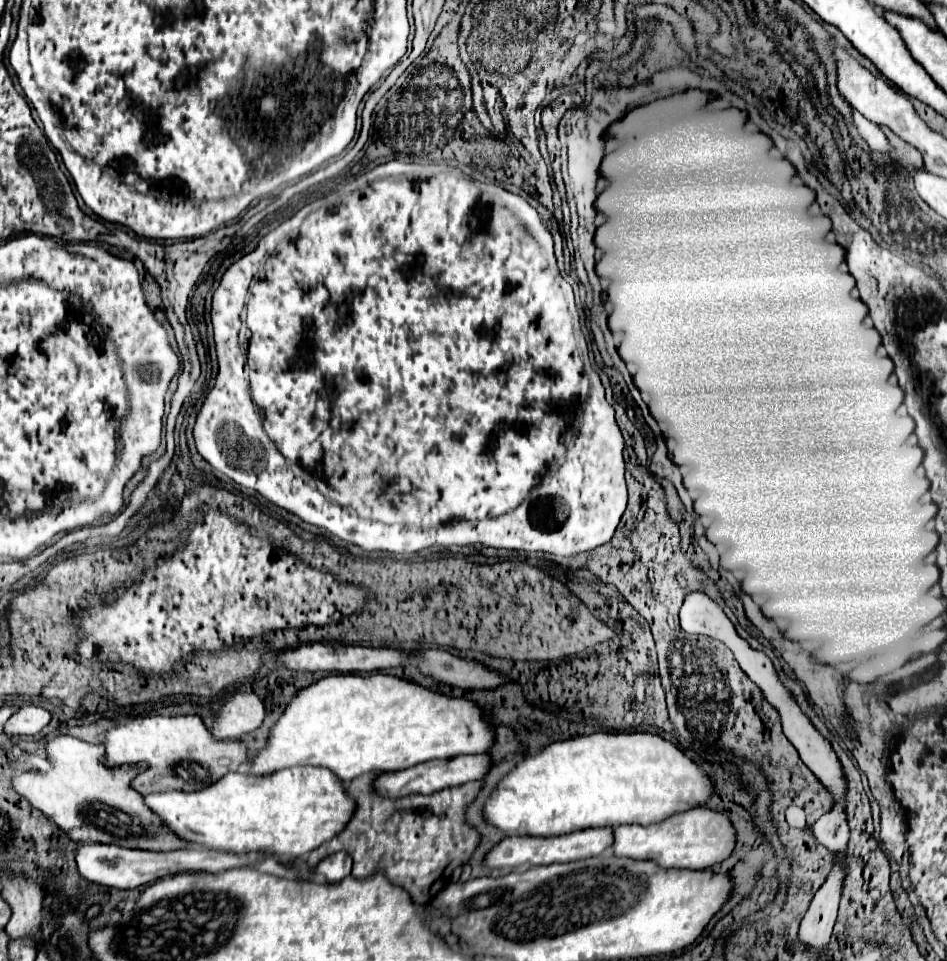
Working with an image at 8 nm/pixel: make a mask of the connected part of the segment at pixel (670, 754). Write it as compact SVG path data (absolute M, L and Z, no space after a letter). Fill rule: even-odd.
M594 733L594 735L582 735L576 739L552 743L548 747L544 747L540 753L522 759L508 775L504 775L504 779L488 795L488 799L484 801L484 807L482 807L482 817L488 825L492 825L492 827L496 827L508 835L556 837L556 835L564 835L564 833L572 833L572 831L580 831L580 829L590 829L590 827L614 827L614 825L622 825L622 823L650 825L654 821L662 821L664 817L670 817L672 813L680 813L680 811L704 805L708 797L710 797L710 779L674 743L662 739L660 735L652 735L652 733Z

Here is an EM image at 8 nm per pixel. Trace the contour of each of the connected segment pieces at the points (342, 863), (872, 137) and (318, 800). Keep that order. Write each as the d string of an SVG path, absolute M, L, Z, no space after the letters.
M344 851L328 857L316 867L316 873L326 875L328 883L340 883L344 877L348 877L352 871L352 857Z
M850 107L850 115L852 115L852 121L854 121L860 137L866 141L866 145L870 147L870 151L882 153L882 155L890 153L890 141L888 141L886 133L880 129L878 123L864 119L864 115L858 113L854 107Z
M288 767L266 777L244 773L226 773L222 779L200 791L162 791L144 795L144 803L164 821L164 825L190 845L200 845L214 851L228 851L234 855L262 853L278 859L296 859L318 849L322 843L338 835L350 821L354 801L348 799L344 785L328 769L318 767Z

